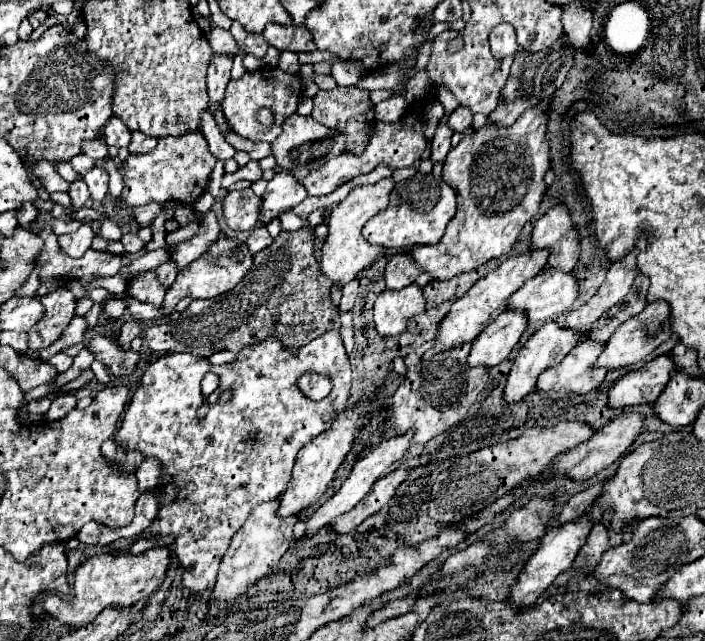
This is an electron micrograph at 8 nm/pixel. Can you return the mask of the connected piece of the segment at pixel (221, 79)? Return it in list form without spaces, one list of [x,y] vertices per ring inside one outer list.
[[[214,53],[208,65],[208,95],[210,95],[210,111],[214,111],[222,99],[226,83],[230,81],[230,69],[232,69],[232,57]]]

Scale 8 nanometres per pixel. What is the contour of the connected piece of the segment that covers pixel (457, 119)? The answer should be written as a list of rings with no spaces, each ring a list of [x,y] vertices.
[[[458,107],[454,113],[450,113],[448,117],[448,127],[452,131],[464,131],[472,125],[472,111],[468,111],[468,107]]]

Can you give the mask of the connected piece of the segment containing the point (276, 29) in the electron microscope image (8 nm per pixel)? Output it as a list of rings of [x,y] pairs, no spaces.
[[[268,23],[268,27],[264,29],[264,39],[280,49],[280,51],[294,51],[294,53],[300,53],[300,51],[314,51],[316,45],[312,43],[312,35],[308,29],[304,27],[298,27],[298,25],[278,25],[278,23]]]

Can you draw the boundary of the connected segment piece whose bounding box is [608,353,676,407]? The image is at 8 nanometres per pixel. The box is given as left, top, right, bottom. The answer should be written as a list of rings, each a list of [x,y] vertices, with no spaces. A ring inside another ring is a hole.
[[[666,353],[648,361],[644,367],[622,375],[610,389],[610,405],[626,407],[638,403],[654,403],[670,381],[674,369],[674,359],[670,353]]]

